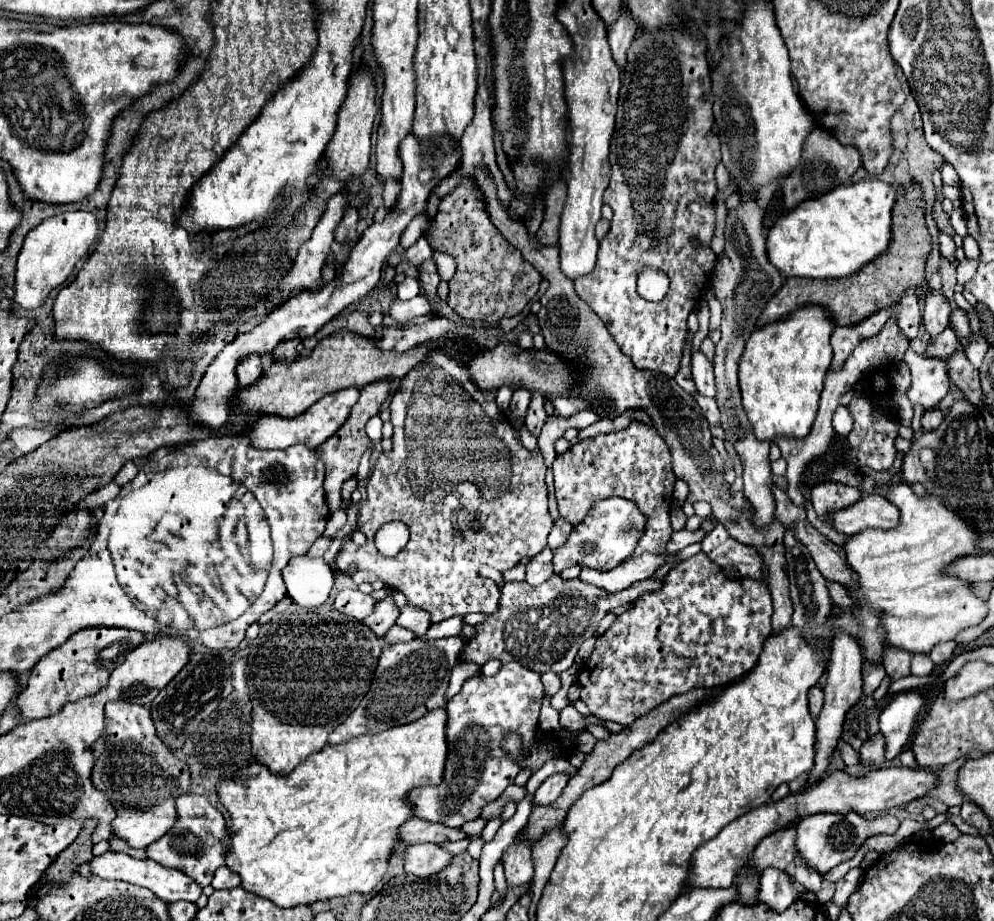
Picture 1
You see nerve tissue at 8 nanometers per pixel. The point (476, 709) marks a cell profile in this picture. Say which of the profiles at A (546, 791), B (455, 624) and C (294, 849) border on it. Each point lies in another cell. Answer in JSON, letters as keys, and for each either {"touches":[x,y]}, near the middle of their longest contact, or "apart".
{"A":"apart","B":"apart","C":{"touches":[444,769]}}

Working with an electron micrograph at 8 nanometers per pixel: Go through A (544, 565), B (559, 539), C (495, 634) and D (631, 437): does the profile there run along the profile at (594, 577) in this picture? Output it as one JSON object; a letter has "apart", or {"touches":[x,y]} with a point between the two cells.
{"A":"apart","B":"apart","C":{"touches":[607,590]},"D":{"touches":[646,553]}}

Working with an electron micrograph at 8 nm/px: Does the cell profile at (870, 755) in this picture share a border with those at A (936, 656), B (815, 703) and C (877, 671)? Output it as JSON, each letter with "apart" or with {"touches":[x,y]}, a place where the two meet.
{"A":"apart","B":"apart","C":"apart"}

